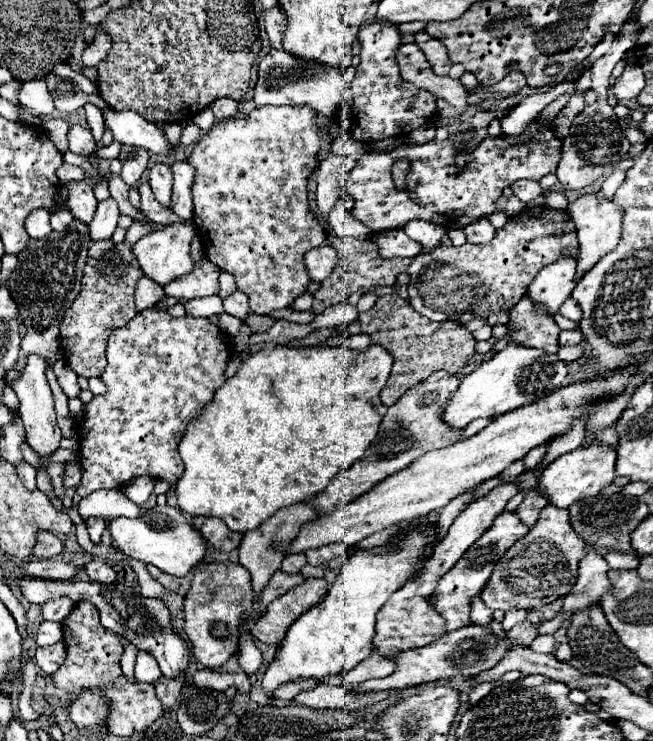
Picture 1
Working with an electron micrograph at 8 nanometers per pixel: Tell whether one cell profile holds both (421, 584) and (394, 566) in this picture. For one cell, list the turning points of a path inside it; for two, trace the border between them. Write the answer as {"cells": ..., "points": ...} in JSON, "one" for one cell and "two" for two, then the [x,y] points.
{"cells":"two","points":[[383,606],[399,588],[402,588],[409,580],[412,580],[414,575],[417,575],[417,572],[427,563],[435,546]]}

